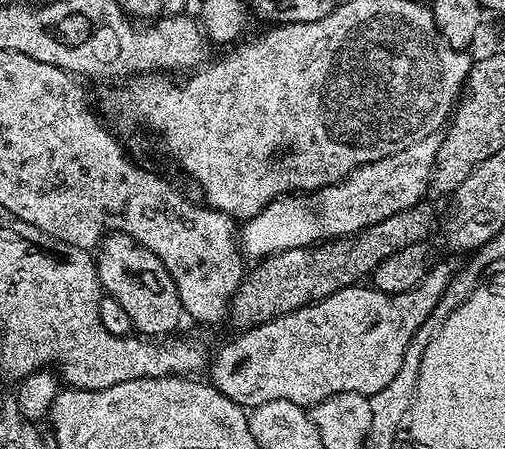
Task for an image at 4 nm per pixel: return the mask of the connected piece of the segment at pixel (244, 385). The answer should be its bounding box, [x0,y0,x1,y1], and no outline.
[209,265,453,409]

